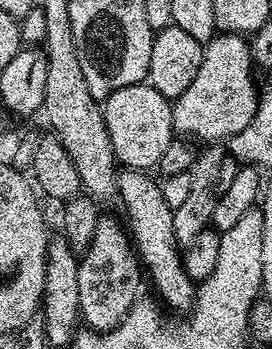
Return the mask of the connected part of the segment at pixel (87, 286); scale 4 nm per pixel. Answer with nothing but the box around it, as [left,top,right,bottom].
[78,215,142,333]

